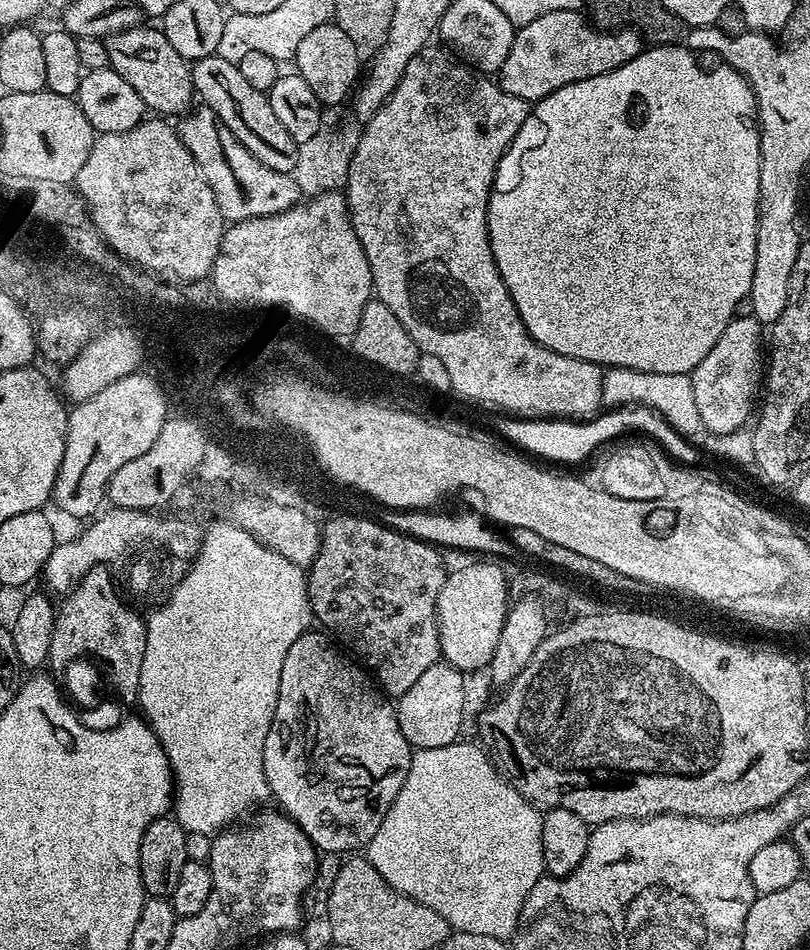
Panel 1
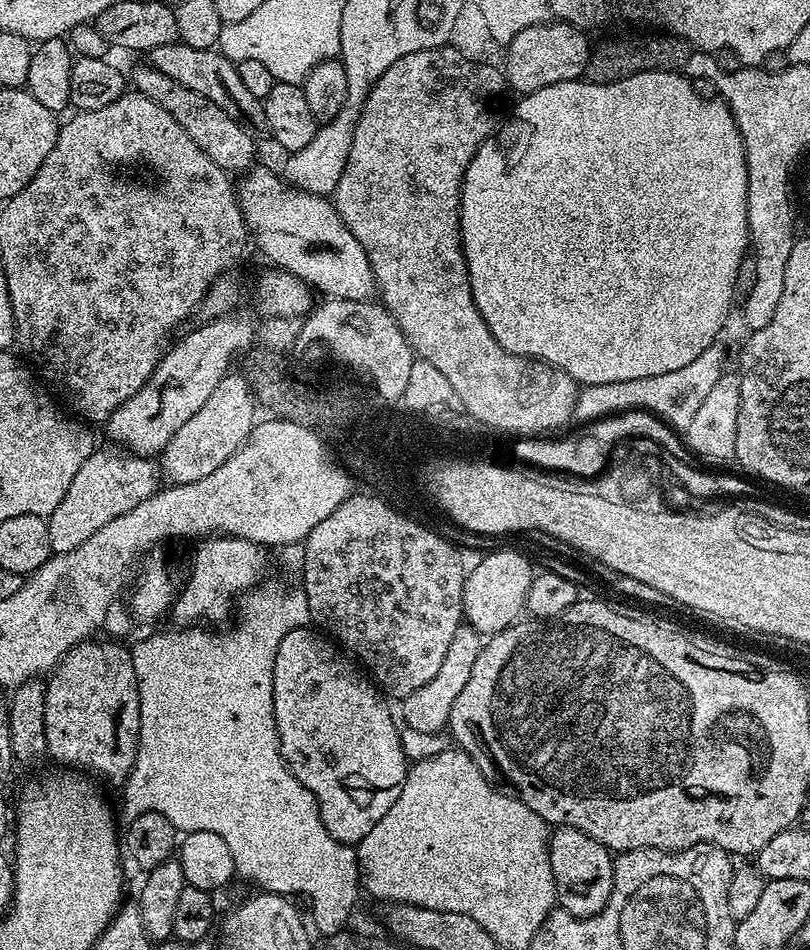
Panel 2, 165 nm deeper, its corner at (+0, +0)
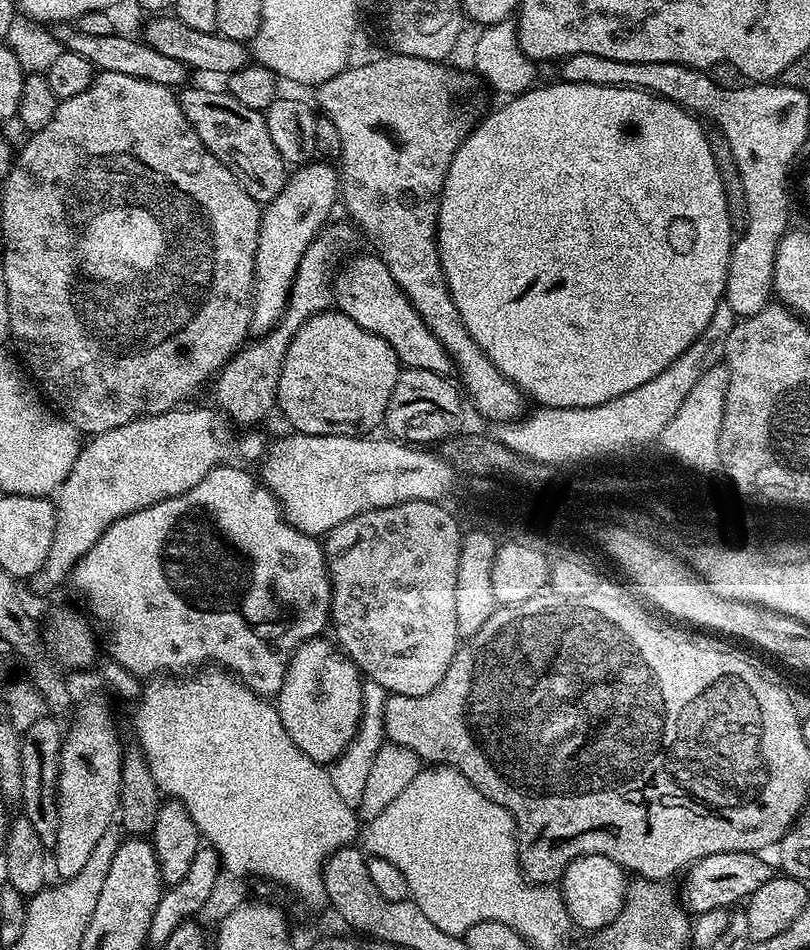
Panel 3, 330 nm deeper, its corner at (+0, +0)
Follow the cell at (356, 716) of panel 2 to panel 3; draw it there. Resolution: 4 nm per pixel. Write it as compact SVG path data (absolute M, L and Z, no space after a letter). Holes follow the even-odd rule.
M324 639L303 640L296 647L296 651L288 659L288 669L280 691L274 697L274 703L278 718L282 718L282 726L286 726L286 734L294 738L294 746L298 746L302 754L310 754L314 762L328 766L343 754L360 724L362 673L354 661L349 660L331 639Z

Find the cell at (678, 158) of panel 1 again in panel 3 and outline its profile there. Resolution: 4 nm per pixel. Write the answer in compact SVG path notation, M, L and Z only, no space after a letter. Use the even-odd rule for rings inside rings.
M555 82L545 88L533 86L527 92L513 95L505 99L501 108L496 108L484 121L477 123L468 137L460 144L460 149L450 162L450 170L446 174L444 189L440 192L440 209L436 215L436 252L440 255L440 265L450 290L450 298L466 326L470 330L470 338L478 342L478 346L494 362L494 366L509 380L515 388L519 388L525 397L537 400L537 405L545 408L581 408L582 406L602 406L602 402L610 402L610 398L618 398L618 394L627 394L637 386L650 382L650 378L658 378L674 358L681 356L689 346L700 337L702 330L710 326L710 318L714 318L714 310L724 300L724 287L728 277L728 263L734 243L732 232L732 216L728 213L728 196L724 193L724 180L720 177L720 168L716 165L716 156L712 153L712 144L704 133L693 113L679 108L674 102L656 96L652 92L644 92L641 88L615 88L614 86L594 86L593 84L565 84Z

